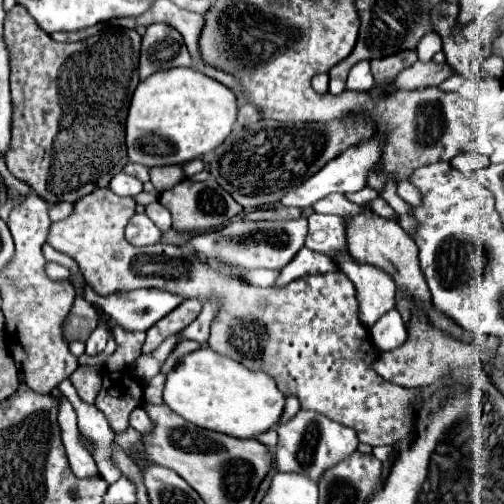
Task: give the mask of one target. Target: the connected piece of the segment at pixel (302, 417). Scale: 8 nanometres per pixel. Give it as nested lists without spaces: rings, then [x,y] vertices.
[[[298,411],[294,419],[290,419],[286,425],[278,425],[278,447],[276,447],[276,469],[280,473],[300,473],[306,475],[310,481],[318,483],[324,471],[334,467],[336,463],[348,459],[356,447],[358,439],[356,433],[348,427],[342,427],[340,423],[334,423],[326,419],[320,413],[314,411]]]

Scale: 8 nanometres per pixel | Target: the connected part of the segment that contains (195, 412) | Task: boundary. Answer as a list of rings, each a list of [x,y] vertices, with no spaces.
[[[200,347],[184,355],[166,375],[164,403],[192,425],[250,439],[278,423],[284,409],[284,395],[280,395],[276,383],[272,383],[268,375],[248,371],[210,347]]]

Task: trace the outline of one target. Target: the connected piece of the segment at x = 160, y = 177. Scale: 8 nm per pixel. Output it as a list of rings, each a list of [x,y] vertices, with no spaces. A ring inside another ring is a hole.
[[[152,167],[150,169],[150,181],[154,183],[156,191],[172,189],[182,179],[184,179],[182,167]]]

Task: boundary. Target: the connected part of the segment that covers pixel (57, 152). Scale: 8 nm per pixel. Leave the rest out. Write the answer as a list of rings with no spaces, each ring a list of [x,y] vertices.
[[[16,5],[4,19],[4,43],[10,53],[12,89],[12,151],[8,151],[8,171],[26,181],[44,201],[76,203],[82,195],[108,187],[110,179],[128,163],[124,143],[124,123],[130,97],[140,83],[140,35],[118,27],[104,29],[100,35],[78,43],[56,43],[36,29],[24,7]]]

